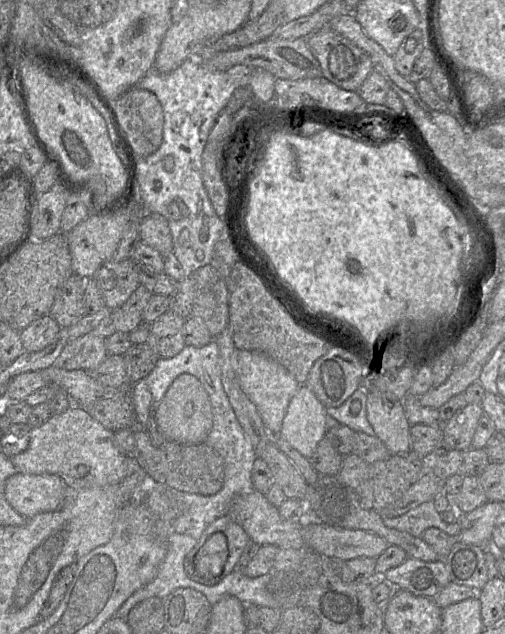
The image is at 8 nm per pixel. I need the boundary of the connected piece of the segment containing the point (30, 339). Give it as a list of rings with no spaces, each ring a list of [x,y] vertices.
[[[45,315],[20,331],[24,352],[39,352],[51,345],[59,334],[61,327],[52,318]]]

